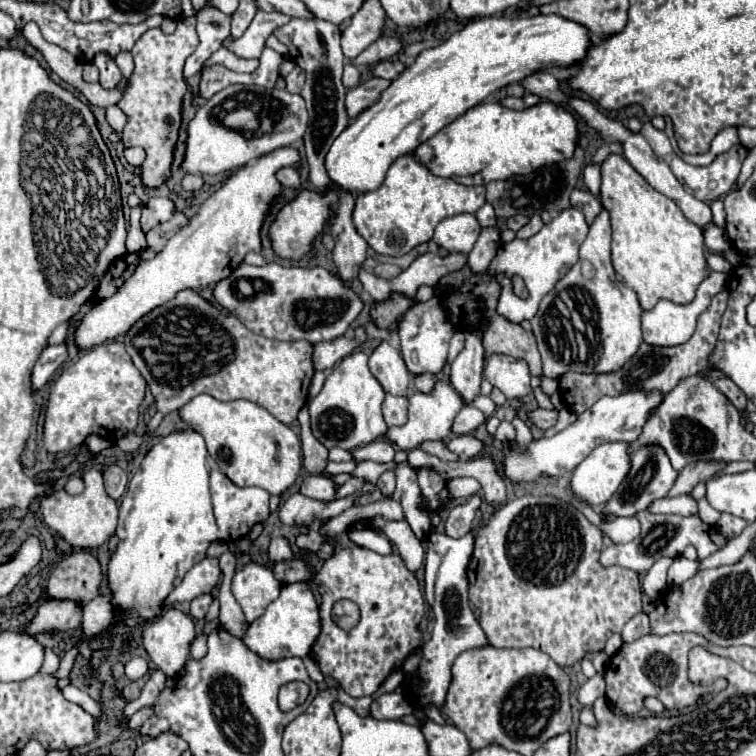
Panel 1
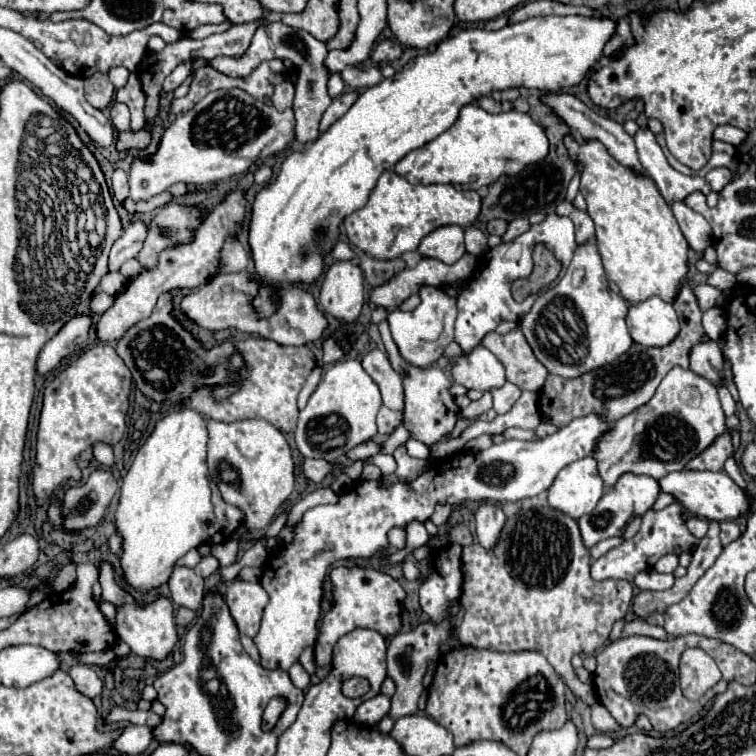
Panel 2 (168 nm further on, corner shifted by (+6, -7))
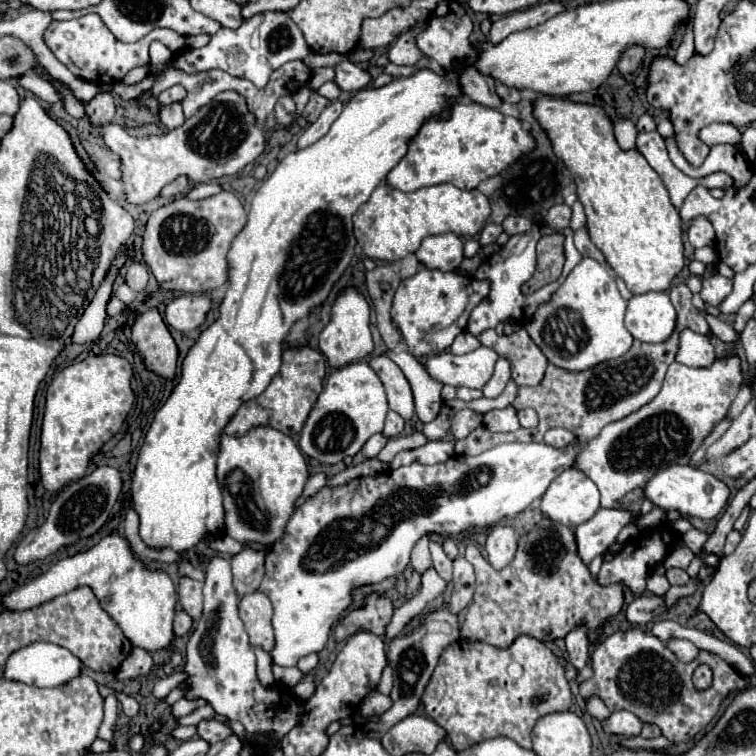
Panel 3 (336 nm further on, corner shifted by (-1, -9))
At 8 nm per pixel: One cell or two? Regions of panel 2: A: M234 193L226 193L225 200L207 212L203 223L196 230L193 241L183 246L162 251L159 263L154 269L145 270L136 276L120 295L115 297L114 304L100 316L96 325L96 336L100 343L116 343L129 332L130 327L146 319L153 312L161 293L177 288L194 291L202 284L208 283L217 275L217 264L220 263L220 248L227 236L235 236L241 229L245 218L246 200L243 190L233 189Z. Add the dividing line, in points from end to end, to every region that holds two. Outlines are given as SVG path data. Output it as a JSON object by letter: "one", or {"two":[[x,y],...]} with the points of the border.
{"A":"one"}

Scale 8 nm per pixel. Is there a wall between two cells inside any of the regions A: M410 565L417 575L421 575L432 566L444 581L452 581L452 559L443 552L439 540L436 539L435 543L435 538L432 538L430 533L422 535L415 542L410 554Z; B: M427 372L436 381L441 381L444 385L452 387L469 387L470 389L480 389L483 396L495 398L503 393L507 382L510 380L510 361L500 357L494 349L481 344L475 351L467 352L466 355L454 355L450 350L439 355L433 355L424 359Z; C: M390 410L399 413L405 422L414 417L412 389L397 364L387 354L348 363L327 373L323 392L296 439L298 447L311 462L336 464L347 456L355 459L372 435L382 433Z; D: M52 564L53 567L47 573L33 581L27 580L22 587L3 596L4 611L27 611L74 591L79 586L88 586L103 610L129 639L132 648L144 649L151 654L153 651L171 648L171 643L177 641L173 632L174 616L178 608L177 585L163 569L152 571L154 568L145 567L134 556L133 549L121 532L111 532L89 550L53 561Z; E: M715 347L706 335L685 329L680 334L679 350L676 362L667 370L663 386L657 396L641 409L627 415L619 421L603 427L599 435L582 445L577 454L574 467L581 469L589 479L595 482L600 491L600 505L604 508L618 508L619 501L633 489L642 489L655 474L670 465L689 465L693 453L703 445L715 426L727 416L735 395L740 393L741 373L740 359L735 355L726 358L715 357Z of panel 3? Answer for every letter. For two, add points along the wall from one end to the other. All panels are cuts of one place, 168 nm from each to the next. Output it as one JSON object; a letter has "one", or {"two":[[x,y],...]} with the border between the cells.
{"A":{"two":[[432,538],[428,543],[432,565]]},"B":{"two":[[499,356],[495,361],[491,376],[482,389]]},"C":{"two":[[367,360],[367,363],[382,382],[389,410]]},"D":"one","E":{"two":[[717,359],[708,366],[697,367],[676,362]]}}

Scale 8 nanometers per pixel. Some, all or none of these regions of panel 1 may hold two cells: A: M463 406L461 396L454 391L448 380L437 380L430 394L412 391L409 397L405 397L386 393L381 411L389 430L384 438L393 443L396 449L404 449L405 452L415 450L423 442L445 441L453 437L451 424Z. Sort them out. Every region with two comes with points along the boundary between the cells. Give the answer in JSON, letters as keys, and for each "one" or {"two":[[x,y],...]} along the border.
{"A":{"two":[[409,397],[407,419],[401,425],[389,427]]}}

